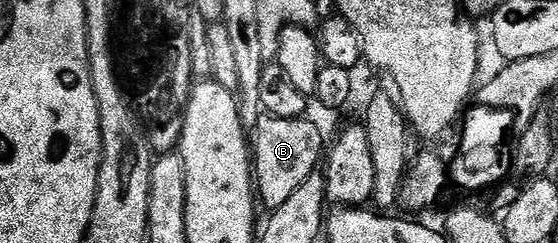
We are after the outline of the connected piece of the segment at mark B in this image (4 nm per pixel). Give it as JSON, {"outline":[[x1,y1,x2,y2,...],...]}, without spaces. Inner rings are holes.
{"outline":[[262,115,252,130,252,164,256,182,256,197,273,211,284,207,289,197,319,168,324,157,322,133,318,125,306,117,280,119]]}

